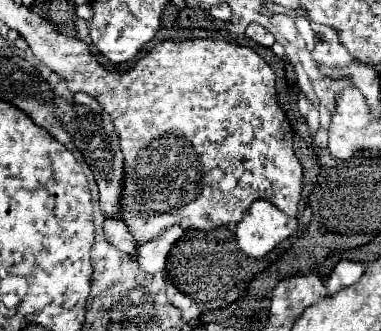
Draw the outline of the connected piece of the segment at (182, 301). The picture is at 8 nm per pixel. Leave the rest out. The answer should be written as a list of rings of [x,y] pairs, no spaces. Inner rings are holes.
[[[168,280],[168,284],[170,284],[170,286],[168,286],[168,298],[170,298],[170,302],[174,302],[180,310],[186,310],[186,308],[192,304],[192,300],[190,300],[188,296],[184,296],[170,280]]]

